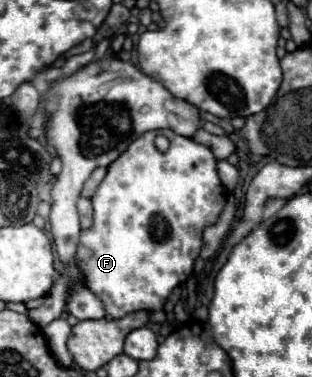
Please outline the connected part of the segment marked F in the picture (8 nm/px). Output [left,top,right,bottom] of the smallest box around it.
[76,129,226,319]

